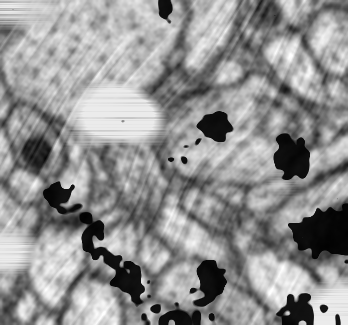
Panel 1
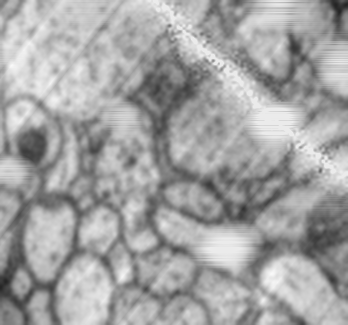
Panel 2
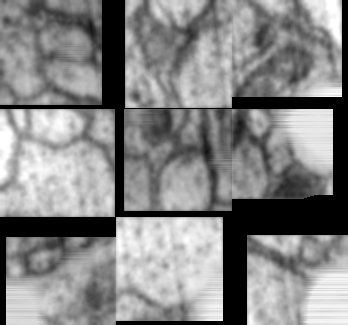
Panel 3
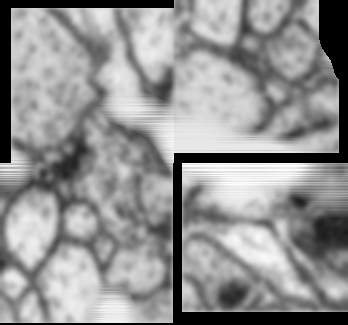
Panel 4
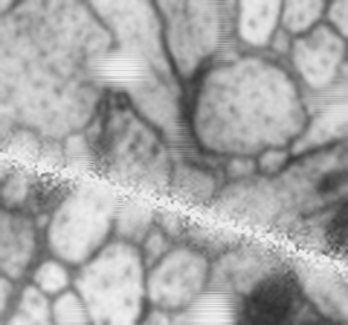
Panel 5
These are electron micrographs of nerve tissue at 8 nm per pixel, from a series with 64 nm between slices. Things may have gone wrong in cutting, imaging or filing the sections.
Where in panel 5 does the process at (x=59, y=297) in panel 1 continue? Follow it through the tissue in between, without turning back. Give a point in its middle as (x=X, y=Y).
(x=80, y=223)

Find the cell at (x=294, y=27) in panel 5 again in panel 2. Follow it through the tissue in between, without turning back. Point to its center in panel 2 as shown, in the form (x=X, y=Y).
(x=315, y=24)

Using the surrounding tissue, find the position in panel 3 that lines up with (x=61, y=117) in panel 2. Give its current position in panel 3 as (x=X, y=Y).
(x=163, y=301)

